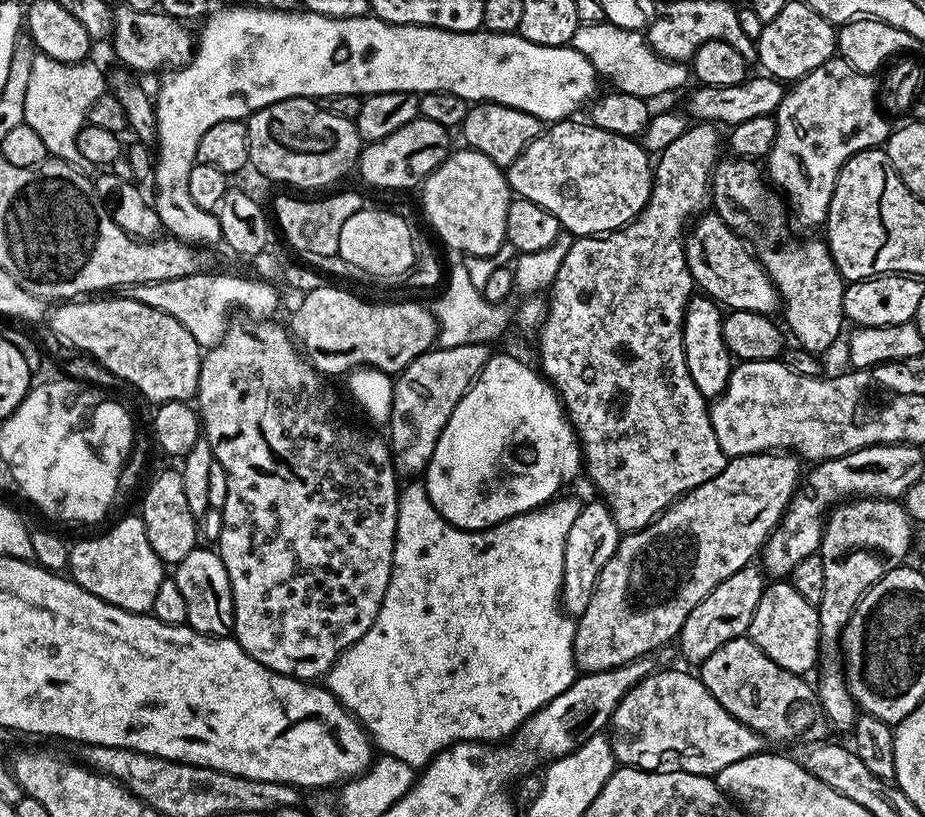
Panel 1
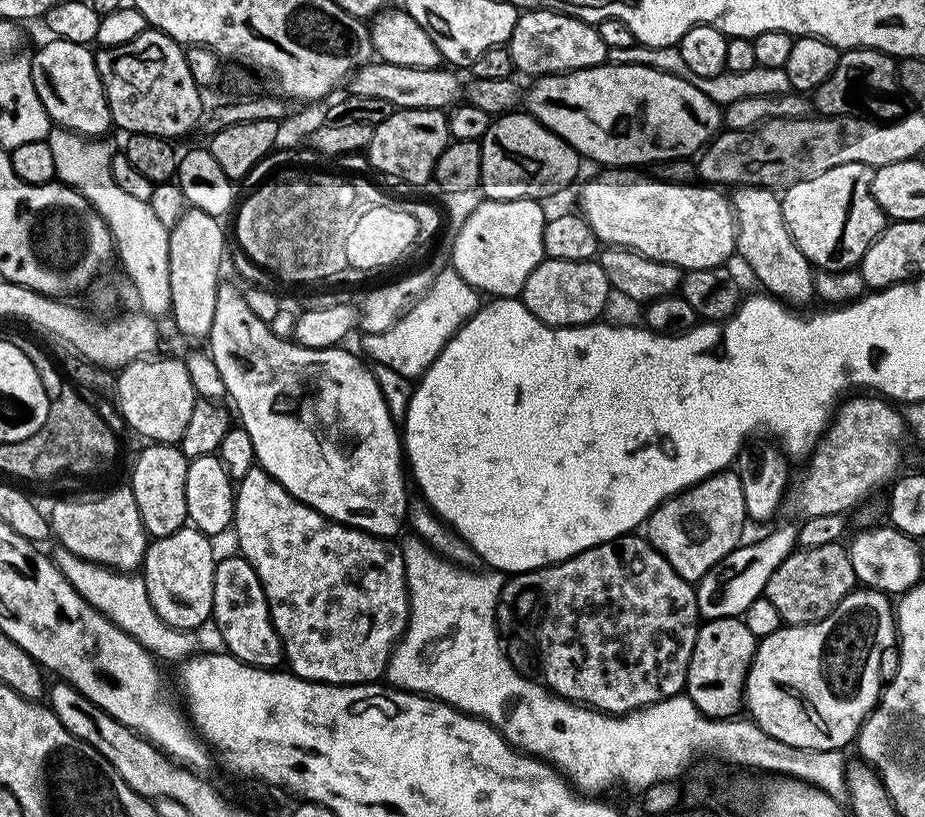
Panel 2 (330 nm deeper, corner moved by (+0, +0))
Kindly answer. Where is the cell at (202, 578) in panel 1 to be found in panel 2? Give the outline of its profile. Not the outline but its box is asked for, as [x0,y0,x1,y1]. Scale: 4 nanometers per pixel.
[212,554,284,668]

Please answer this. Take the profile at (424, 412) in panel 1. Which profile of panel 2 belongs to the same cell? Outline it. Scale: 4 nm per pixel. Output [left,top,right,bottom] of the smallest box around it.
[520,258,612,328]

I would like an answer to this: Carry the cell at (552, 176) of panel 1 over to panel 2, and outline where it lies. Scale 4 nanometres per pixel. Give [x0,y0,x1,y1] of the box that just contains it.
[579,166,736,270]

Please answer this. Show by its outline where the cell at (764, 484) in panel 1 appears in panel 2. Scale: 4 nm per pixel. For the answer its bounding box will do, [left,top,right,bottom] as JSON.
[790,394,906,517]

